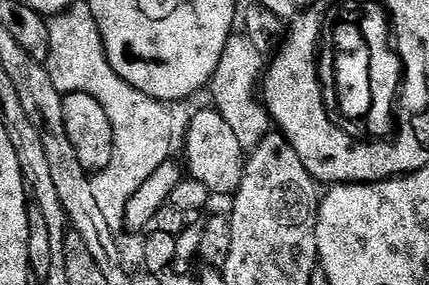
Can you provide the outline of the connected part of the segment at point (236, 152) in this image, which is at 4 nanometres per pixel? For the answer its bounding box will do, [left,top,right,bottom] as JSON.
[185,109,246,198]

